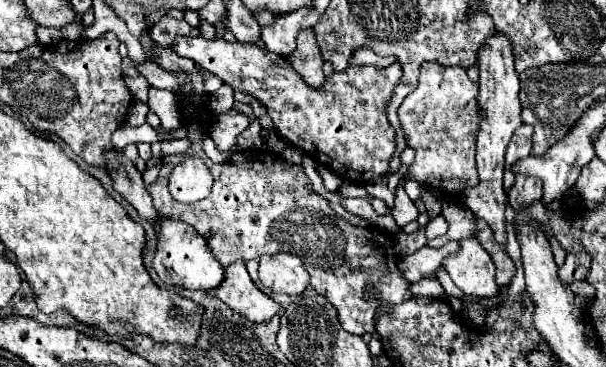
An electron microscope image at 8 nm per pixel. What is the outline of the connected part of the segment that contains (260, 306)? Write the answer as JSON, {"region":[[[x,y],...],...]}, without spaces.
{"region":[[[232,263],[230,267],[226,267],[222,283],[208,293],[254,323],[270,321],[280,309],[276,301],[272,301],[252,283],[244,263]]]}

